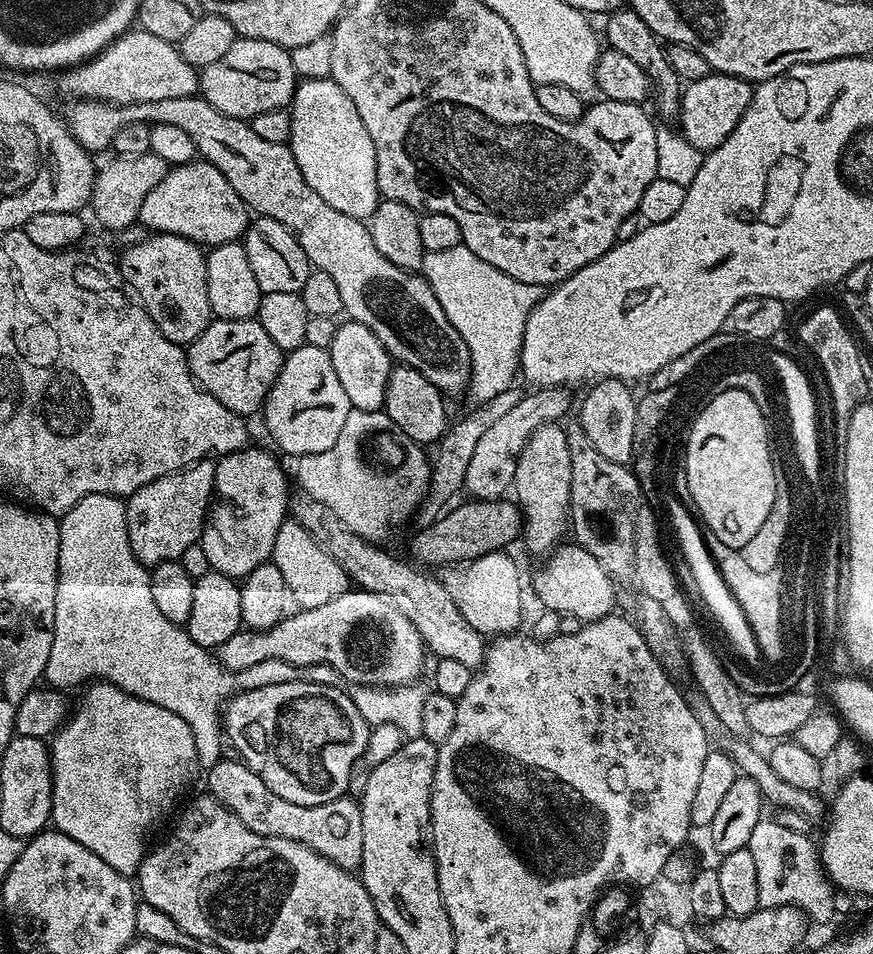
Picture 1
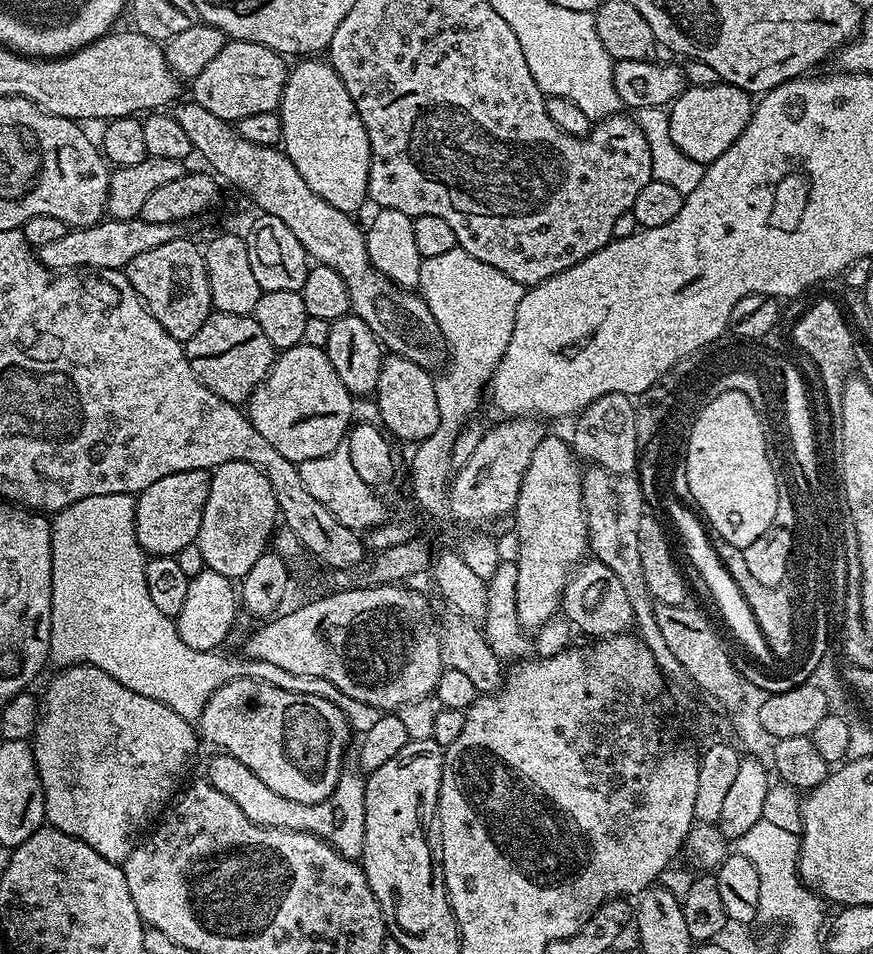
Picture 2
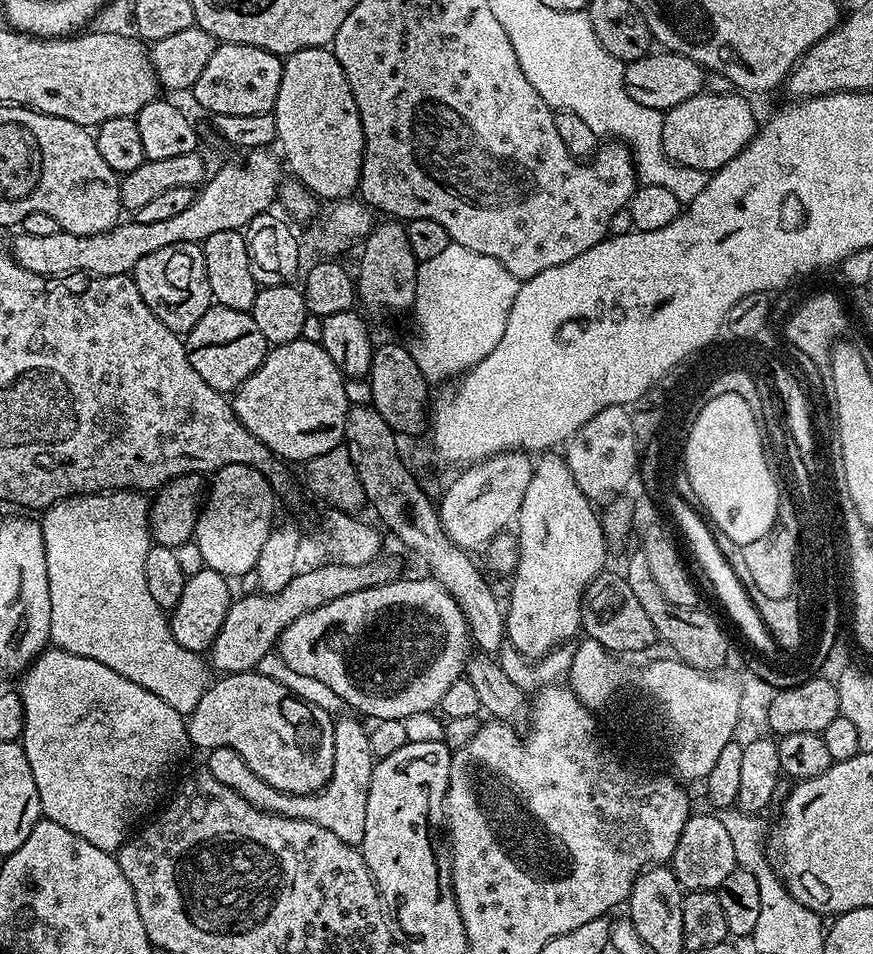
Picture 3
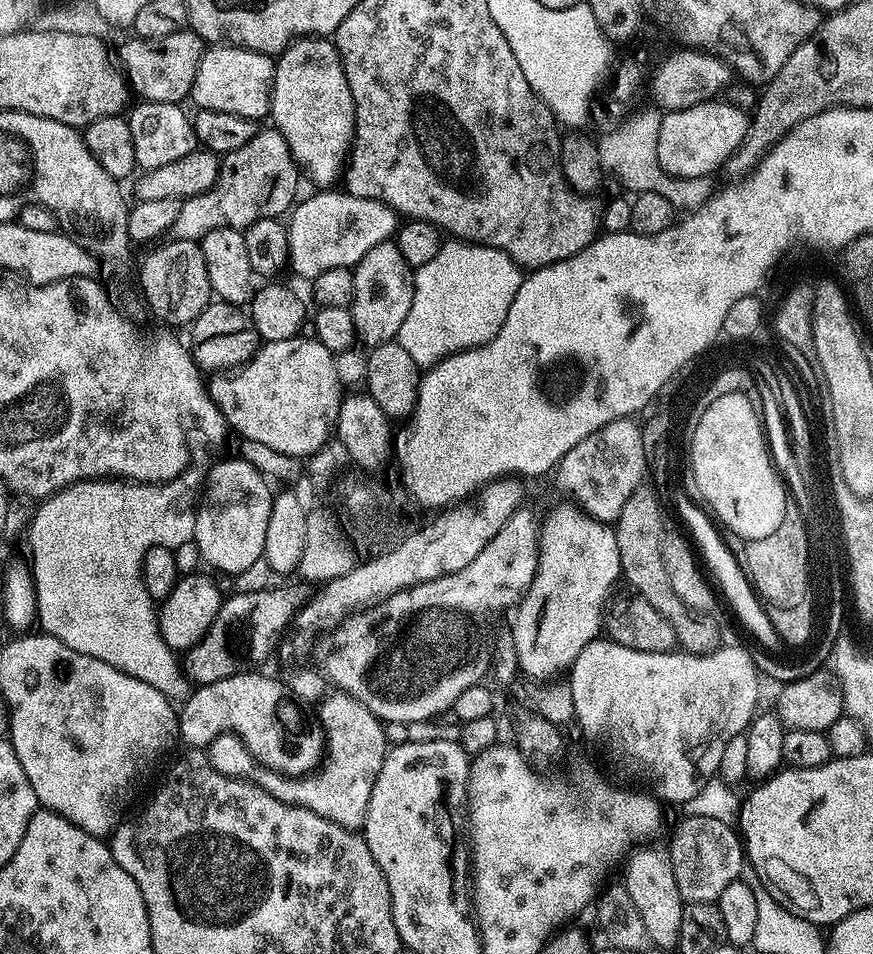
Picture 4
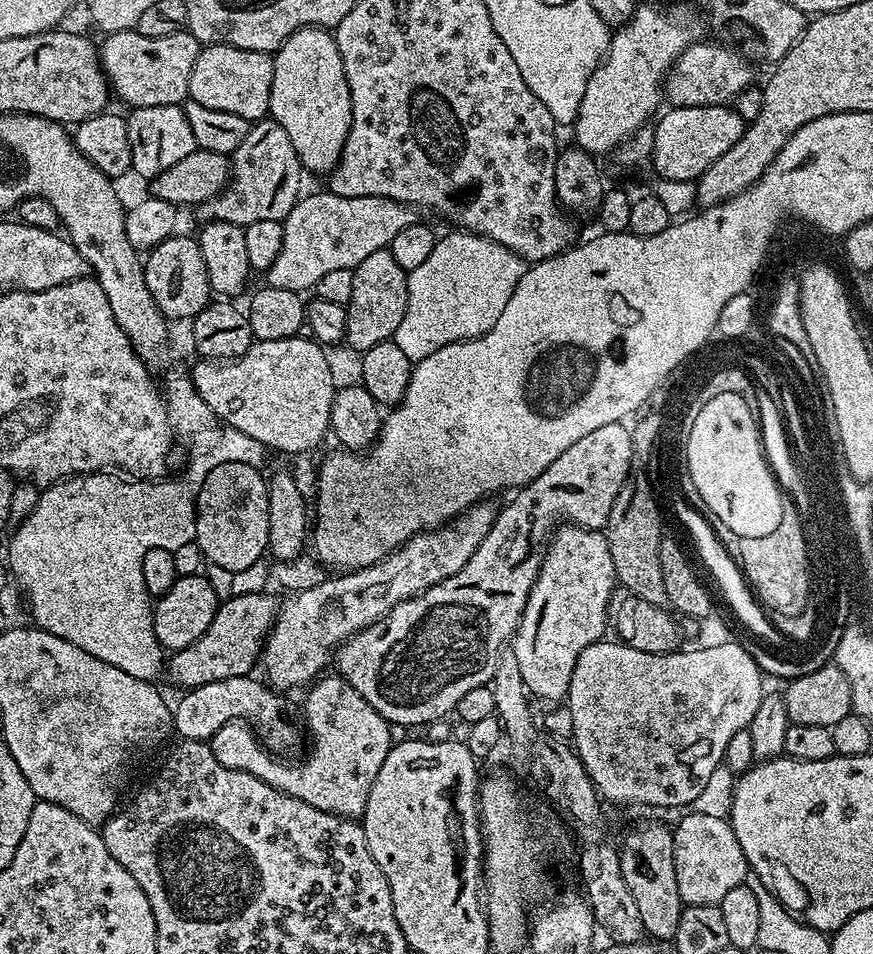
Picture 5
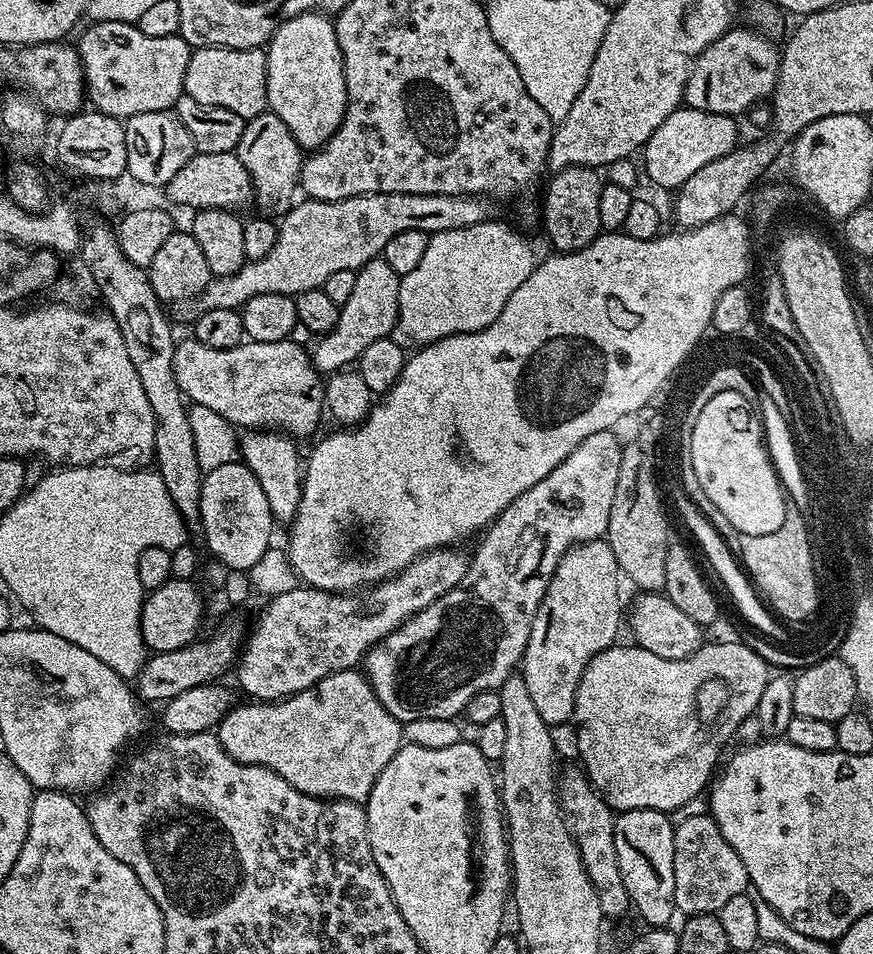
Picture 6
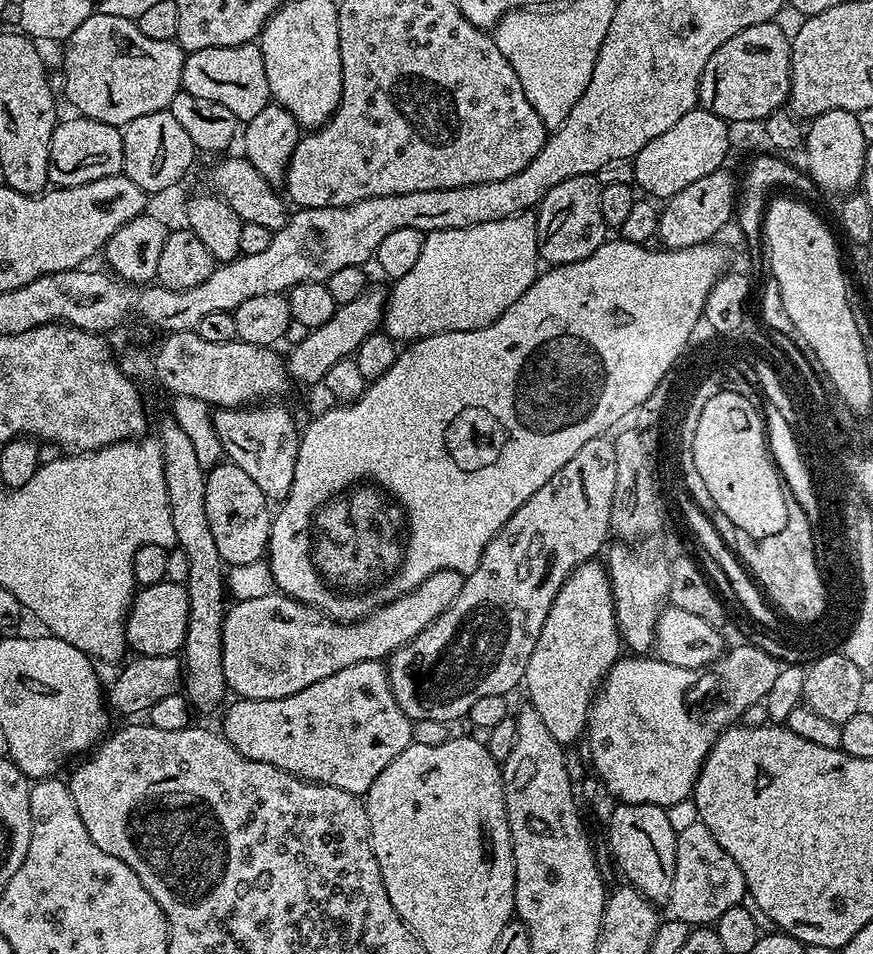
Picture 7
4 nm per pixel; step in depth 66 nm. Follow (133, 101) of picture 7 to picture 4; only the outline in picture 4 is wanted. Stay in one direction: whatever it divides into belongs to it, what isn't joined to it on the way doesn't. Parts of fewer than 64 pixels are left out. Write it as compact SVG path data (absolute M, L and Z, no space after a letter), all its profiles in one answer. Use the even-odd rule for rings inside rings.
M185 30L178 34L169 34L167 38L153 40L128 38L124 42L120 52L128 63L127 71L130 73L135 95L137 92L145 101L153 100L167 104L180 104L191 97L194 78L198 74L198 66L206 51L206 42L200 35Z

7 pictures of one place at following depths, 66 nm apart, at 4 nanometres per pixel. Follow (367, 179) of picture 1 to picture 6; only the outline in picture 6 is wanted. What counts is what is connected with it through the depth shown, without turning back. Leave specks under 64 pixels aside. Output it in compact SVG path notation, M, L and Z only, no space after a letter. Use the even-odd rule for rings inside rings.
M317 11L303 12L276 27L276 32L266 45L268 53L268 77L266 78L266 94L268 108L290 129L290 134L298 142L302 150L321 148L338 130L342 118L346 114L348 95L346 94L346 74L342 62L342 50L338 46L335 23L327 15Z

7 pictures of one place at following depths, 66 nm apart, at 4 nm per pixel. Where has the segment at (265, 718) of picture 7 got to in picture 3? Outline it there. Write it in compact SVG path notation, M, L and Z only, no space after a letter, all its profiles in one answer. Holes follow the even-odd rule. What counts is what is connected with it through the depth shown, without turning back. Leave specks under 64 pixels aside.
M336 720L334 730L334 770L332 776L326 782L326 786L320 792L310 794L290 794L270 786L270 782L262 782L250 766L234 750L229 748L213 748L207 753L208 764L206 771L218 782L230 786L250 806L261 808L264 812L273 812L275 816L286 818L298 818L306 822L314 822L318 826L326 826L330 834L342 838L342 842L353 846L360 846L364 843L366 834L366 798L370 790L370 778L374 767L374 755L372 756L372 740L368 732L356 720Z

